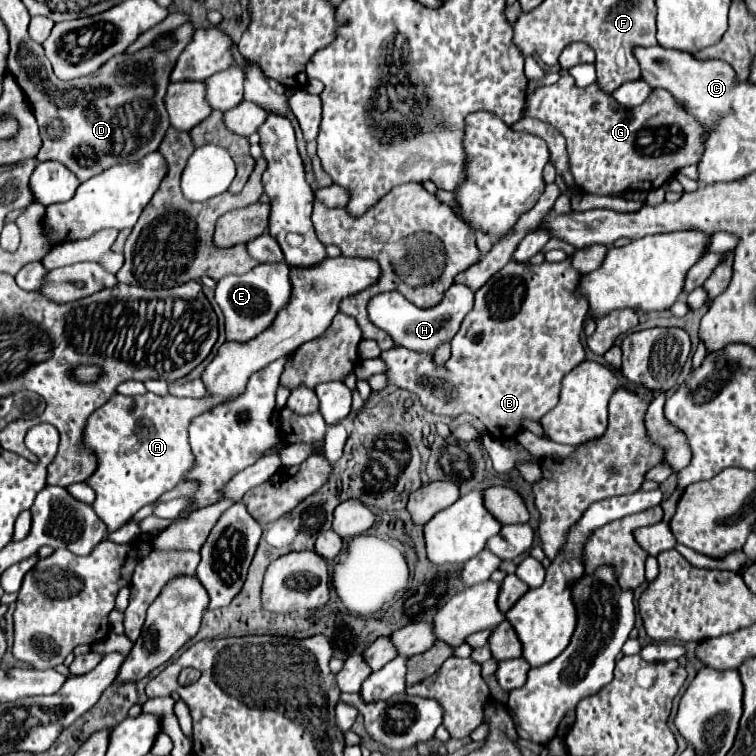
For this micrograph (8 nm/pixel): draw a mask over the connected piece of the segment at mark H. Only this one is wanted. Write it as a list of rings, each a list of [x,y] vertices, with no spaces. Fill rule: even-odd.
[[[453,283],[443,301],[437,303],[435,307],[429,309],[419,309],[417,305],[413,305],[411,301],[407,301],[401,293],[379,293],[375,297],[371,297],[367,311],[369,311],[369,319],[383,331],[387,331],[395,345],[401,345],[405,349],[411,351],[419,351],[419,353],[427,353],[427,355],[435,355],[435,351],[443,345],[443,343],[451,343],[451,339],[455,337],[455,333],[459,331],[461,321],[465,319],[465,315],[473,309],[473,291],[465,285],[457,285]]]

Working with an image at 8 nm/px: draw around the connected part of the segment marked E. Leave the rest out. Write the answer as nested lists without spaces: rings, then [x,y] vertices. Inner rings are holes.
[[[287,263],[257,265],[243,275],[223,277],[215,287],[215,301],[225,315],[227,341],[247,341],[265,331],[275,319],[279,307],[287,305],[289,293],[291,293],[291,283],[289,283]]]

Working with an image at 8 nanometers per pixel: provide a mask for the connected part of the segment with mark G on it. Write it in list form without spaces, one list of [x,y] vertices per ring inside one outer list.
[[[565,73],[553,85],[535,89],[527,99],[525,117],[547,121],[567,139],[569,153],[569,171],[573,175],[575,187],[591,195],[617,195],[619,191],[651,191],[669,181],[677,169],[685,165],[695,165],[703,153],[703,139],[707,131],[695,123],[695,119],[671,99],[671,93],[663,89],[653,89],[647,101],[639,107],[627,109],[619,107],[611,95],[603,95],[597,83],[587,85],[585,89],[575,85],[575,79]]]

